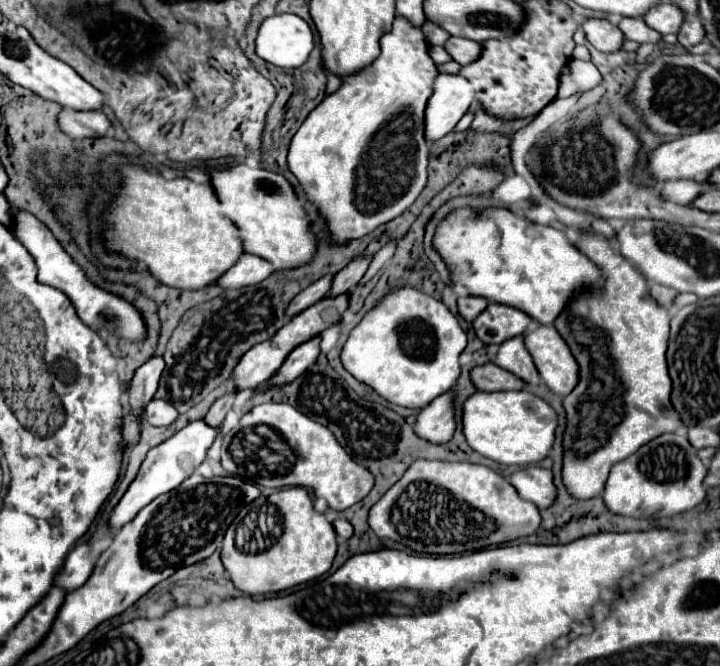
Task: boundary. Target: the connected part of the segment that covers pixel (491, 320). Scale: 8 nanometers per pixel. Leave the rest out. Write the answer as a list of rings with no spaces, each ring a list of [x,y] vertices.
[[[489,303],[485,311],[473,321],[473,329],[485,345],[499,345],[515,335],[525,333],[529,323],[531,317],[521,313],[519,309],[509,305]]]

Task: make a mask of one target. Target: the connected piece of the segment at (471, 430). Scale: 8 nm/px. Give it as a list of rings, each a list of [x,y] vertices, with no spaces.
[[[479,391],[463,405],[463,433],[469,447],[503,465],[527,467],[543,461],[555,443],[555,431],[557,411],[529,391]]]

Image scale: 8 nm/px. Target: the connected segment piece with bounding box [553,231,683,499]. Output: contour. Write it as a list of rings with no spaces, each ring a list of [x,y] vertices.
[[[595,231],[583,233],[583,239],[577,247],[587,257],[593,257],[593,261],[597,261],[597,265],[603,269],[605,289],[589,291],[585,297],[575,297],[553,325],[559,329],[561,337],[567,341],[571,353],[579,363],[579,383],[563,401],[567,411],[567,429],[563,437],[563,481],[573,497],[591,499],[605,489],[609,471],[617,461],[623,461],[641,445],[653,441],[663,433],[673,433],[683,425],[681,417],[677,417],[673,409],[673,403],[669,401],[671,377],[665,359],[671,319],[669,309],[651,297],[643,275],[625,257],[611,249],[611,243],[607,239]]]

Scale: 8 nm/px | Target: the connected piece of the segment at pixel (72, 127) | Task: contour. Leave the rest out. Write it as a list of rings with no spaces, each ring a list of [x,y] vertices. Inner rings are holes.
[[[63,109],[59,115],[61,129],[75,139],[97,139],[111,131],[111,121],[103,111],[71,111]]]

